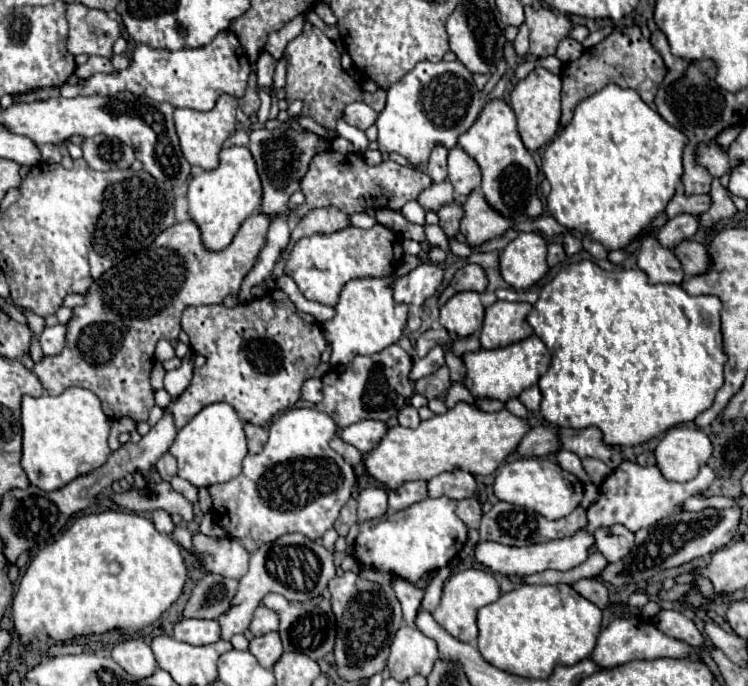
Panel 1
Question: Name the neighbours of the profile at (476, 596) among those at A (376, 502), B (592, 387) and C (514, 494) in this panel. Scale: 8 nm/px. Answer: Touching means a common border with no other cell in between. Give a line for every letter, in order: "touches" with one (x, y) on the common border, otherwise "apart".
A: apart
B: apart
C: apart

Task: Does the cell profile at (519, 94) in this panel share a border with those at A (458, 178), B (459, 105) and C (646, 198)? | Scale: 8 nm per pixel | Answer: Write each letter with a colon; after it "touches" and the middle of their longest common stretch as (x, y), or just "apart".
A: apart
B: apart
C: touches (550, 141)

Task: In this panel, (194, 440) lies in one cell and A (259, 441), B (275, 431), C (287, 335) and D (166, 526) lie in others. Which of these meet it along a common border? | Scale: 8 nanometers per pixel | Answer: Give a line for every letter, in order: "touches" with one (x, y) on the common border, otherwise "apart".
A: touches (245, 437)
B: touches (234, 477)
C: touches (211, 404)
D: apart

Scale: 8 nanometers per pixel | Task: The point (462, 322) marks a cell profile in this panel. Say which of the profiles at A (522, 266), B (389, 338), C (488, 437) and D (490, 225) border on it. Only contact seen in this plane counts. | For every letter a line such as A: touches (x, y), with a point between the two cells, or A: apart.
A: apart
B: apart
C: apart
D: apart

